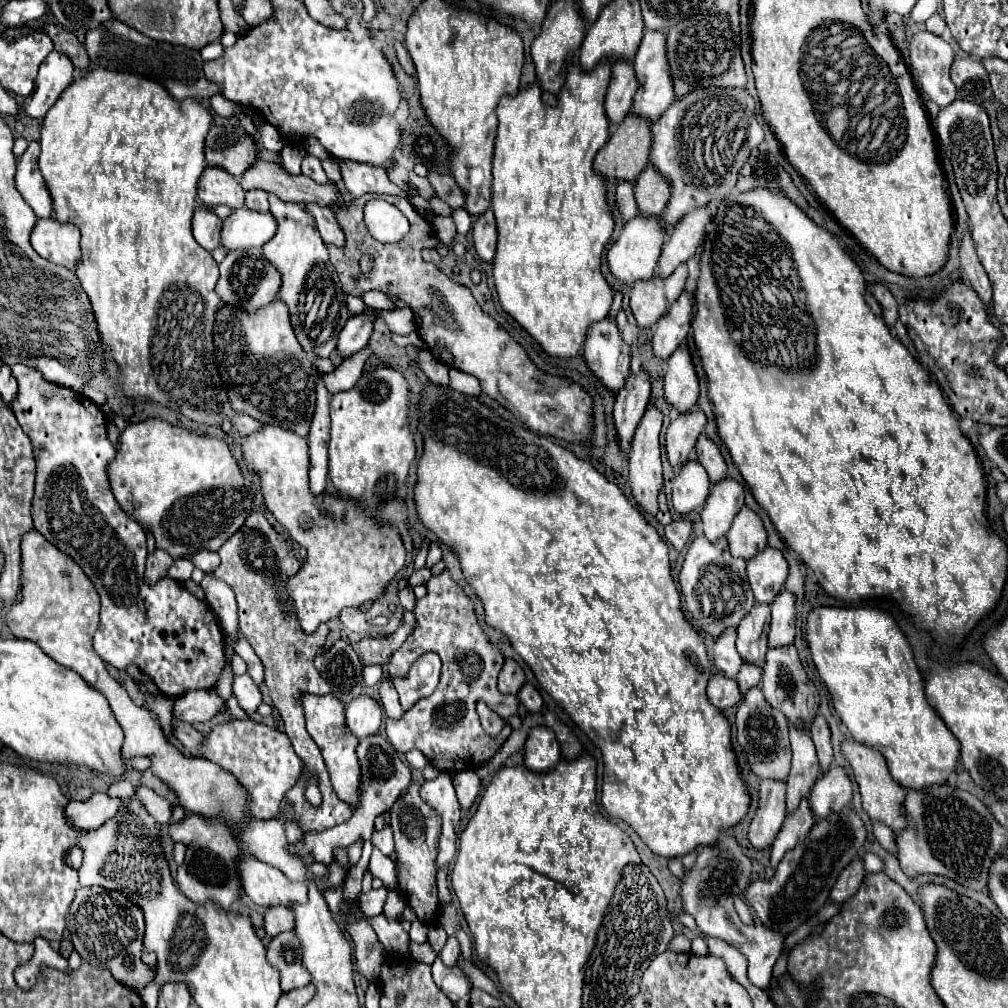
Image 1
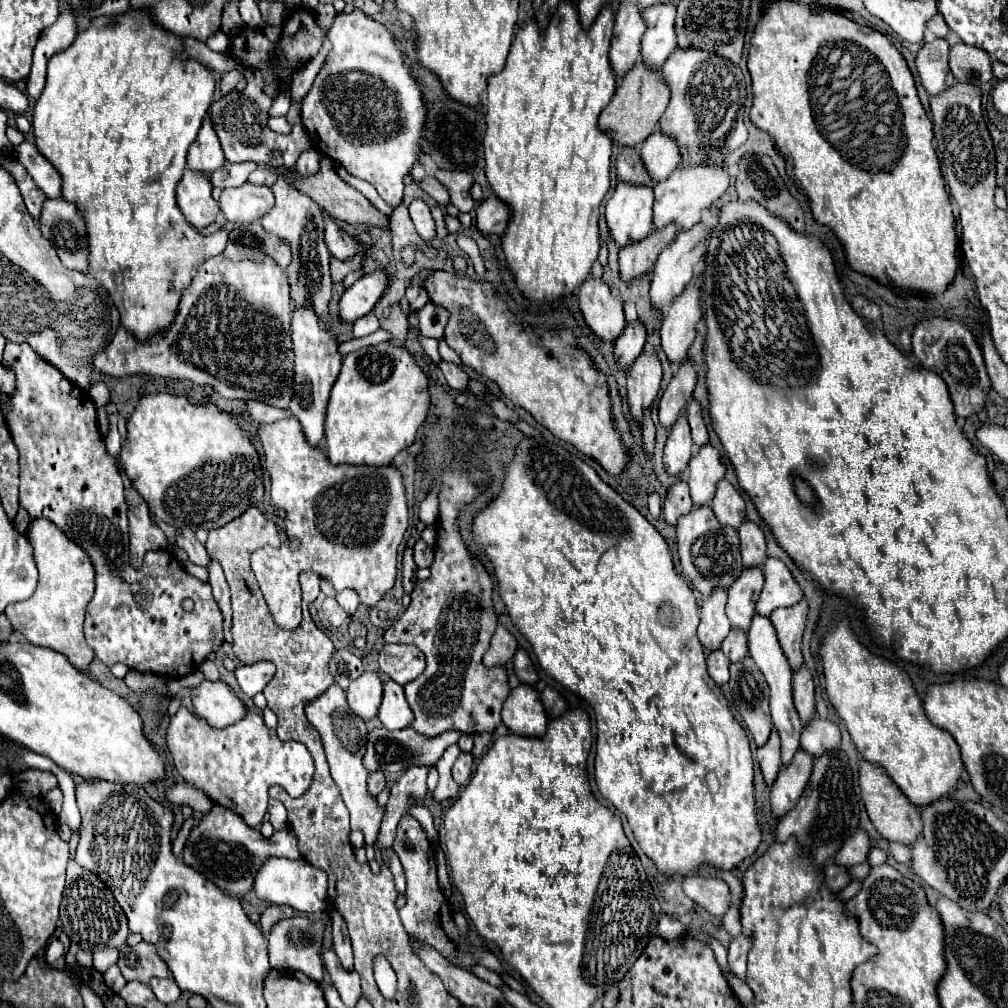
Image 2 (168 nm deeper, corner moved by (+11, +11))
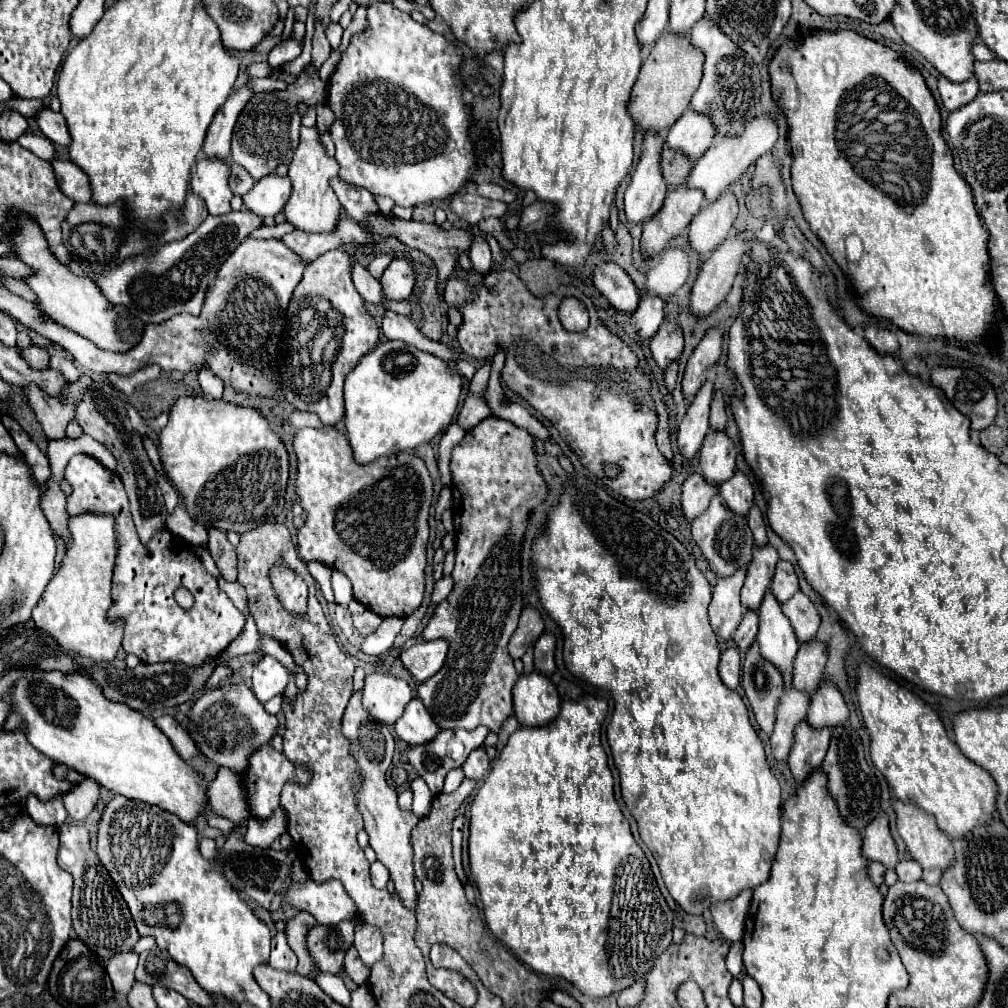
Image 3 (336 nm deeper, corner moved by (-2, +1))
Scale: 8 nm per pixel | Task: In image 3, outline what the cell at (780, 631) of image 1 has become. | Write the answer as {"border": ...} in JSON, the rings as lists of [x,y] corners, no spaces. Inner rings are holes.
{"border":[[[778,561],[770,591],[780,605],[784,605],[784,601],[788,601],[788,597],[794,597],[800,591],[798,577],[796,577],[794,567],[792,567],[790,561]]]}

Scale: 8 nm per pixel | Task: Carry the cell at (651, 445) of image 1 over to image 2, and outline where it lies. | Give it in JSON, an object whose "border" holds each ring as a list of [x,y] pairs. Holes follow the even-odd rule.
{"border":[[[645,349],[629,367],[627,395],[629,395],[631,413],[639,421],[643,417],[643,411],[657,397],[661,377],[663,377],[663,365],[653,349]]]}

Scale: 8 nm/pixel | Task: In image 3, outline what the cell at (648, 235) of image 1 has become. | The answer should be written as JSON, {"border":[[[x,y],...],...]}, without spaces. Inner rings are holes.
{"border":[[[646,133],[646,153],[640,157],[630,185],[624,193],[624,211],[632,225],[644,225],[662,209],[668,185],[660,175],[660,151],[664,139],[658,133]]]}

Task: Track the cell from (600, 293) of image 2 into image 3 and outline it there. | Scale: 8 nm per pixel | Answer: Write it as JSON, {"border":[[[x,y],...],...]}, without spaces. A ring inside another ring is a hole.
{"border":[[[604,263],[594,269],[594,287],[606,297],[614,311],[632,317],[640,297],[636,287],[626,271],[622,271],[616,263]]]}

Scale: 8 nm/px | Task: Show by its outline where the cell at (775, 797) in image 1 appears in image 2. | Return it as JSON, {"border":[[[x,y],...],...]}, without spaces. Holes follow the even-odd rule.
{"border":[[[775,727],[771,731],[767,743],[757,747],[757,761],[761,765],[761,771],[765,775],[767,785],[773,785],[775,775],[777,775],[779,765],[781,765],[781,743],[779,743],[779,733]]]}

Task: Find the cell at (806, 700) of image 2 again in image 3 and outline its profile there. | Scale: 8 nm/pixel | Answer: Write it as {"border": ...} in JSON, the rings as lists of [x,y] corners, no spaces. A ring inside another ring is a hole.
{"border":[[[822,643],[800,645],[796,661],[794,661],[794,689],[802,693],[816,693],[824,679],[824,667],[828,661],[828,649]]]}

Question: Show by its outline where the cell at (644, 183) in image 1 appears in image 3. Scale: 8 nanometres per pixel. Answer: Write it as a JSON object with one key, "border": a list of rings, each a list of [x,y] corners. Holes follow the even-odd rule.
{"border":[[[686,109],[686,113],[670,127],[666,147],[684,153],[692,161],[698,161],[698,157],[710,147],[714,133],[716,131],[708,115]]]}

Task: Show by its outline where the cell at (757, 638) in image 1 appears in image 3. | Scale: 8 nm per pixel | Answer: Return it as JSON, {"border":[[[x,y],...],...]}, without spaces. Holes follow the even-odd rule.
{"border":[[[772,545],[754,549],[754,559],[748,565],[746,581],[742,587],[742,605],[748,611],[760,609],[760,603],[762,603],[766,591],[770,589],[776,563],[778,563],[778,553]]]}

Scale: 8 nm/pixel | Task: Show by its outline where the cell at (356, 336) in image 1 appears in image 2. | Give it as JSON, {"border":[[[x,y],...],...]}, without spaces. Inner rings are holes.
{"border":[[[373,271],[357,279],[341,297],[341,321],[353,323],[355,319],[373,311],[377,301],[383,297],[387,285],[387,273],[383,271]]]}

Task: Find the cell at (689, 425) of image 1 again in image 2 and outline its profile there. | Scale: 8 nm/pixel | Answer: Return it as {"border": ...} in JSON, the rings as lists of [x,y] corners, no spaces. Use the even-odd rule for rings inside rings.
{"border":[[[685,359],[677,367],[671,383],[667,385],[667,389],[663,391],[663,397],[659,401],[659,419],[661,419],[663,427],[669,429],[675,423],[677,415],[681,411],[685,411],[685,407],[693,395],[695,383],[697,383],[697,373],[695,373],[693,361]]]}

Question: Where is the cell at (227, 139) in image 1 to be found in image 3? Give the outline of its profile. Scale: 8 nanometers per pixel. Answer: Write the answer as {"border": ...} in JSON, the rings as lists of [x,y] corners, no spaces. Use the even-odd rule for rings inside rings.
{"border":[[[308,65],[296,79],[296,83],[288,85],[284,91],[262,91],[262,93],[254,93],[254,97],[246,103],[246,107],[242,109],[238,123],[236,123],[236,131],[232,137],[232,159],[242,165],[256,181],[266,177],[268,173],[272,173],[278,165],[290,165],[292,161],[292,153],[296,151],[296,145],[300,143],[300,115],[296,105],[298,103],[306,103],[306,105],[316,105],[322,103],[326,99],[326,83],[320,81],[318,77],[318,69],[314,65]]]}

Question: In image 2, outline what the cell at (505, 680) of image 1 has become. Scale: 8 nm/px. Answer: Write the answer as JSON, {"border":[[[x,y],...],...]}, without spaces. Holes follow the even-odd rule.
{"border":[[[497,625],[491,639],[491,647],[483,655],[485,665],[493,667],[499,663],[507,663],[515,655],[515,651],[517,651],[517,639],[503,625]]]}

